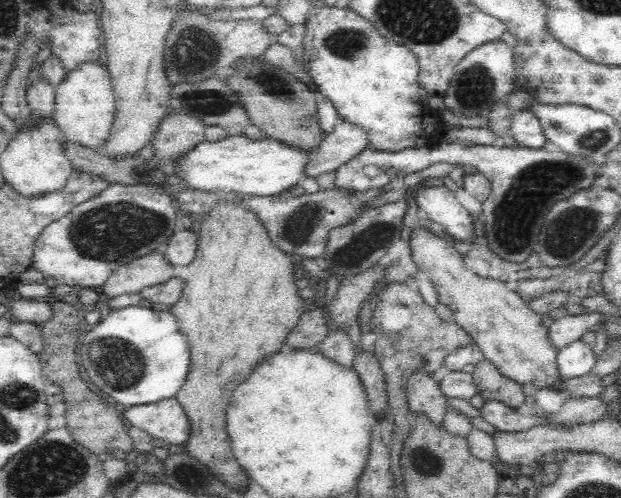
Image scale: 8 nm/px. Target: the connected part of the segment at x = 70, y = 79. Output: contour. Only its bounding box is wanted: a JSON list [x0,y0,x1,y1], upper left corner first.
[52,60,117,149]

